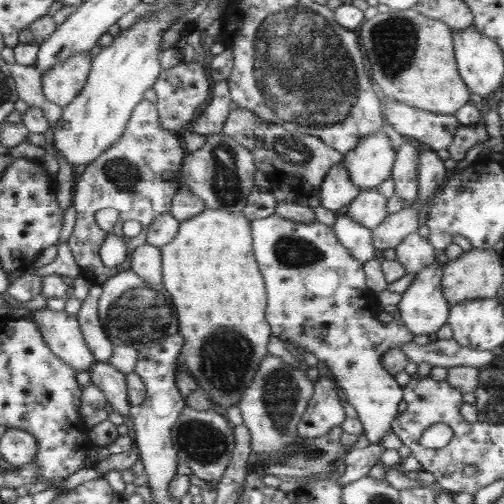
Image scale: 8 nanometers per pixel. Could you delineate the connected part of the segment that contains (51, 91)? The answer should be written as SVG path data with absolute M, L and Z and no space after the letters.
M84 52L44 74L44 90L48 100L63 109L71 106L88 84L94 64L91 52Z

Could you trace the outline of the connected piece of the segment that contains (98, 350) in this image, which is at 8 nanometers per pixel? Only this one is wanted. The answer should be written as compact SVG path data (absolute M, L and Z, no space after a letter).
M94 285L90 297L83 302L77 314L87 344L92 348L100 362L110 363L115 356L115 344L108 337L99 312L99 303L103 298L103 285Z

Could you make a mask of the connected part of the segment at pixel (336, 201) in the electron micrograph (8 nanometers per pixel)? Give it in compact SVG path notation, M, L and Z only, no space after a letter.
M338 162L326 173L318 195L320 206L338 213L340 208L348 206L359 194L360 188L350 180L344 164Z

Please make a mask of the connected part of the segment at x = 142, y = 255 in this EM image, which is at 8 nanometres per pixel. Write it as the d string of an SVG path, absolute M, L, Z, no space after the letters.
M144 244L136 248L132 271L144 277L150 284L162 285L164 282L163 250L154 244Z

